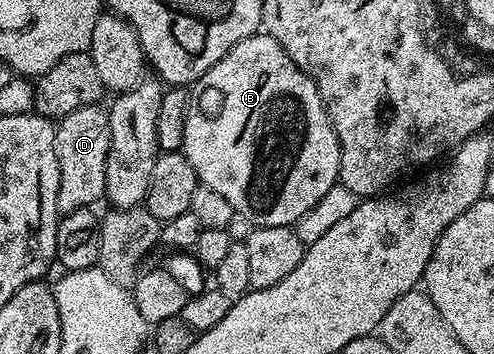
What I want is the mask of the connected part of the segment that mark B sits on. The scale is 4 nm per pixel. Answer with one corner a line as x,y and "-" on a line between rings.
262,31
236,43
193,86
186,106
181,152
192,163
199,182
224,195
235,214
251,221
254,227
297,226
300,218
312,211
333,185
339,184
340,143
316,83
288,59
276,39

